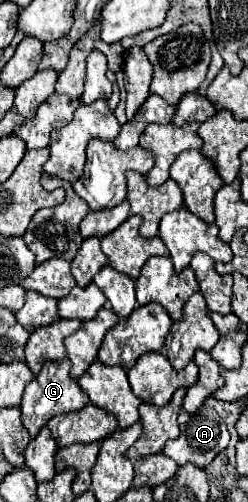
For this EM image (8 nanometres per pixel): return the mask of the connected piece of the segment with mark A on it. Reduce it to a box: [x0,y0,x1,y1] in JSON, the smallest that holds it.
[163,407,229,467]

